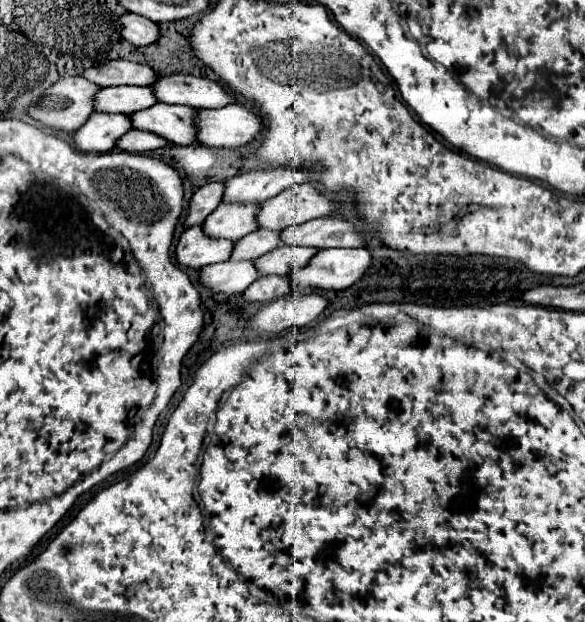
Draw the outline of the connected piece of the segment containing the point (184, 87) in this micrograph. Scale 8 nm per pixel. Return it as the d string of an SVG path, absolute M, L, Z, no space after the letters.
M169 75L157 79L153 85L157 99L161 103L175 103L175 105L189 105L189 107L203 107L203 109L219 109L237 101L237 97L225 91L223 85L205 77L193 75Z

